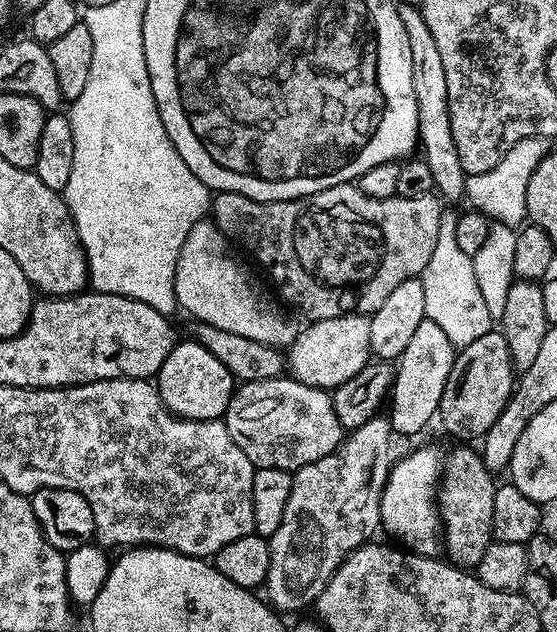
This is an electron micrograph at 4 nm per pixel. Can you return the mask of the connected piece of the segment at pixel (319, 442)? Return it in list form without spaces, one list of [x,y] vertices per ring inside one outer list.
[[[285,375],[275,380],[247,380],[235,391],[226,408],[224,423],[232,442],[248,454],[255,469],[279,468],[291,474],[298,469],[332,454],[344,439],[344,429],[340,418],[336,418],[333,395],[327,389],[313,388]]]

